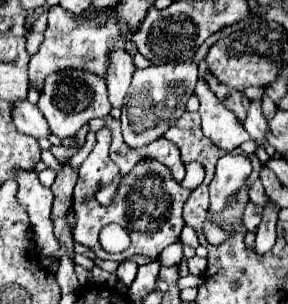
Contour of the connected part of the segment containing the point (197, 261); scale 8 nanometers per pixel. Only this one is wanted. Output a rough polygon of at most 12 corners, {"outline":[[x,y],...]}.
{"outline":[[199,256],[187,260],[189,272],[201,276],[207,268],[207,260]]}

